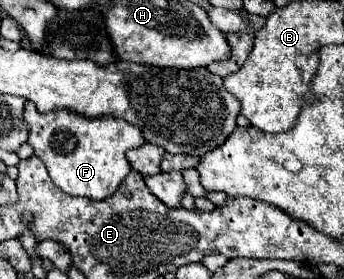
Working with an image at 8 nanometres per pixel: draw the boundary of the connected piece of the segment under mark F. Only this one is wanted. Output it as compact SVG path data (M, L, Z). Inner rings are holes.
M28 101L24 107L24 121L28 123L28 143L32 145L34 155L44 161L52 183L68 195L92 201L102 201L118 189L124 177L132 171L126 161L126 151L144 145L138 127L114 117L86 119L66 111L40 115L36 105Z

